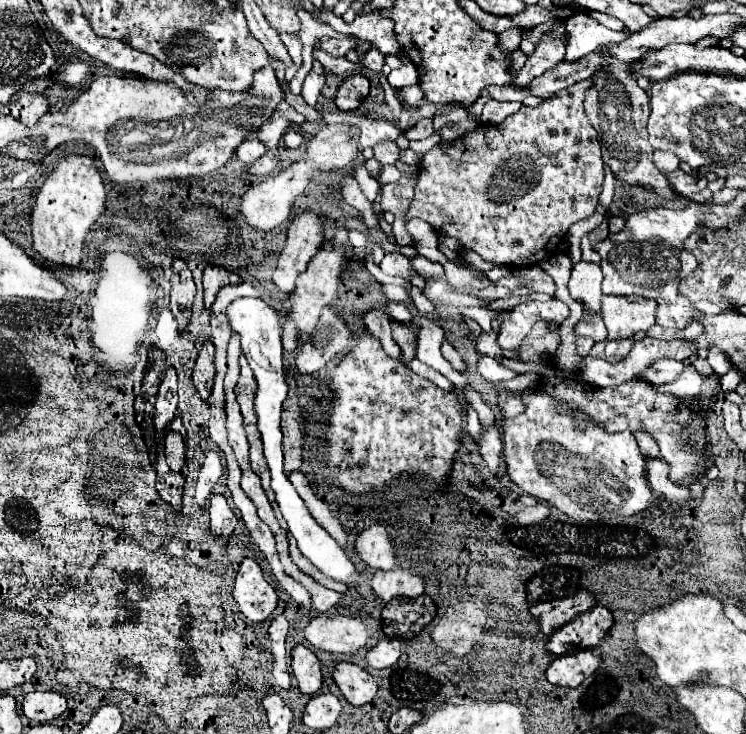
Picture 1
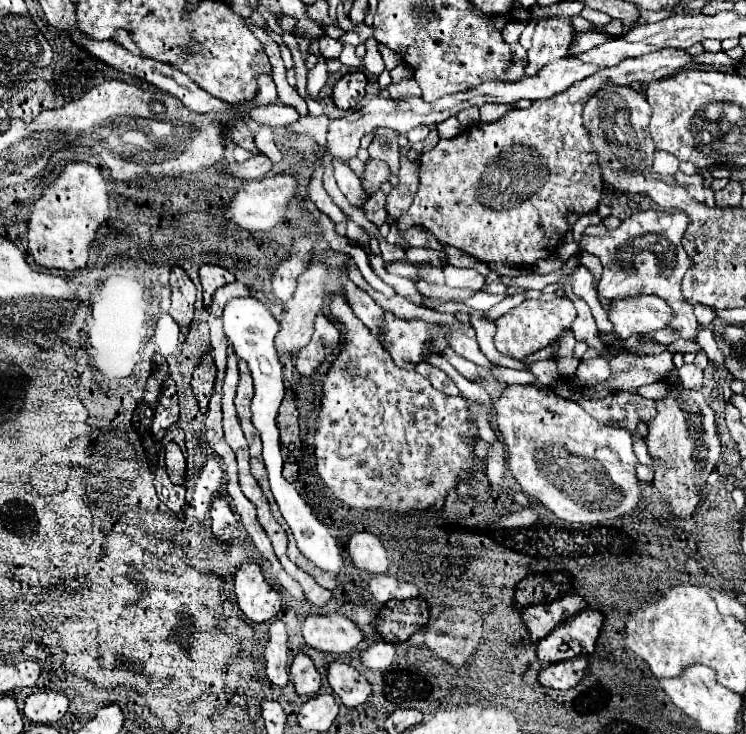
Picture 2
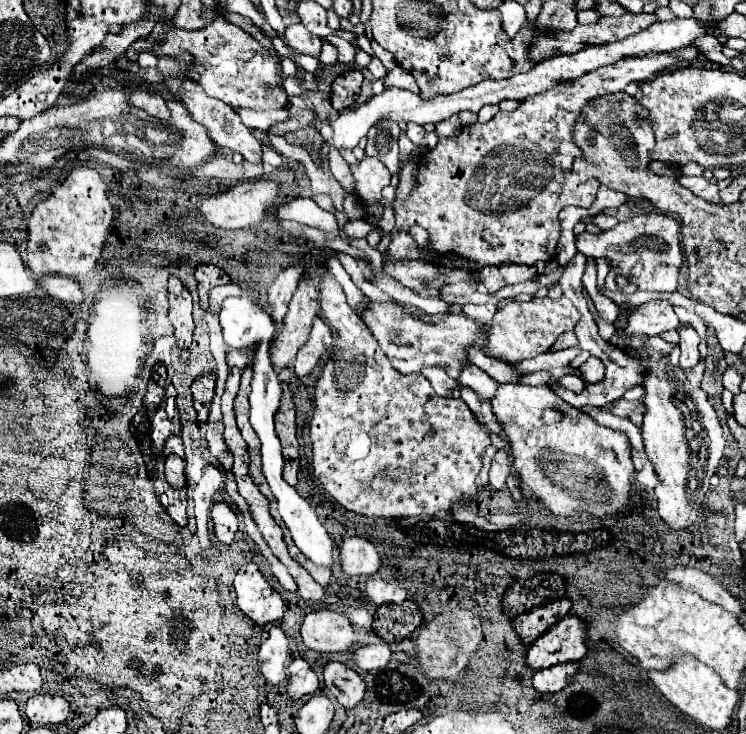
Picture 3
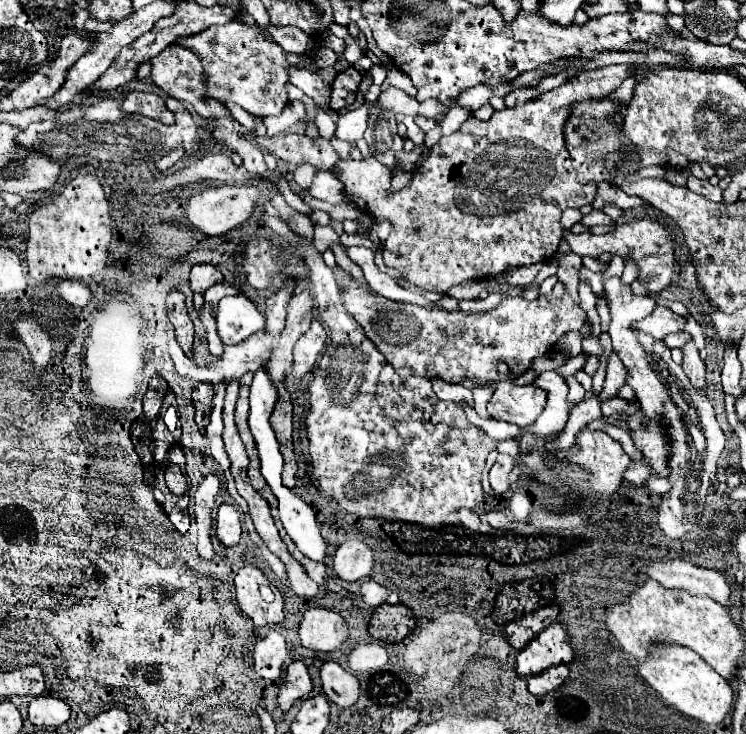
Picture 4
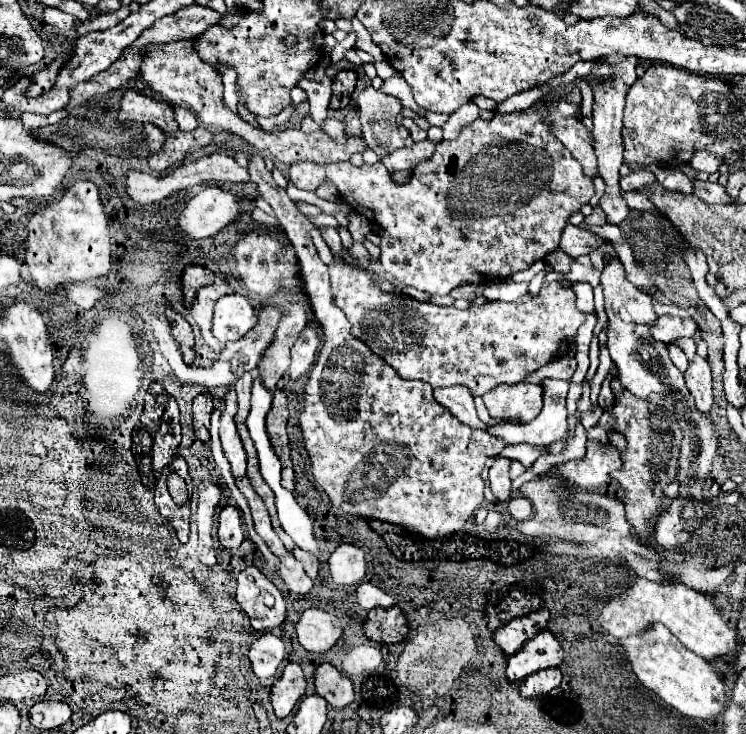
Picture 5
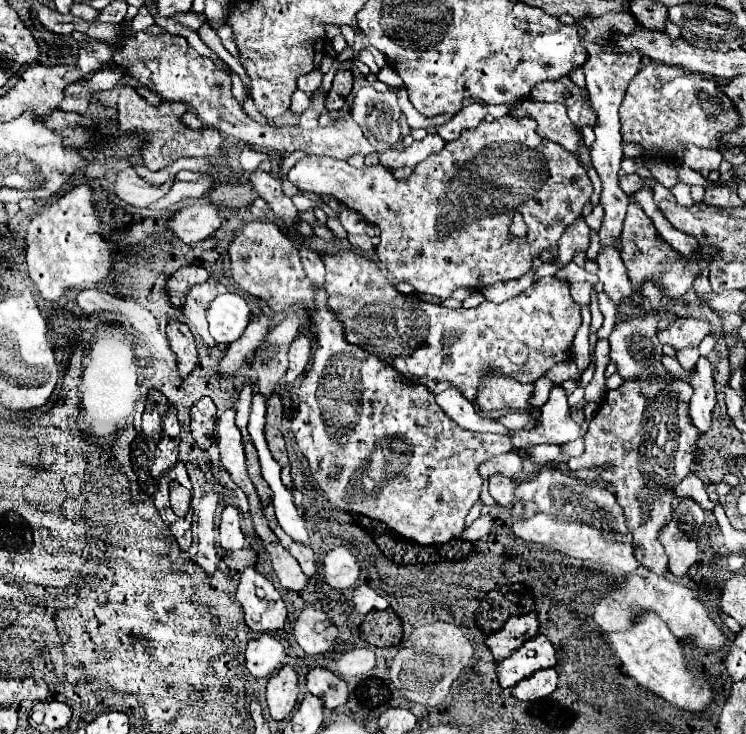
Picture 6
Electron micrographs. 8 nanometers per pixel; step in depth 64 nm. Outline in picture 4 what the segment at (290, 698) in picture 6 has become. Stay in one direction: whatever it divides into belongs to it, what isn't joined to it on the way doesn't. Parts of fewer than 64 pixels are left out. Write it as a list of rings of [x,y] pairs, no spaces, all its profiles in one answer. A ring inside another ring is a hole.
[[[292,662],[286,668],[286,676],[282,680],[282,684],[278,686],[278,708],[282,712],[288,712],[292,708],[292,704],[300,698],[306,698],[312,690],[312,680],[310,674],[304,666],[304,662]]]

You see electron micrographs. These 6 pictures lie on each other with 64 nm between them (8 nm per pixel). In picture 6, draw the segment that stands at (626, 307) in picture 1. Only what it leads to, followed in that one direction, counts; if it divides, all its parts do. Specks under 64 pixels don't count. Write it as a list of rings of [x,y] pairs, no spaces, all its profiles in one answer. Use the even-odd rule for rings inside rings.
[[[678,318],[678,320],[670,322],[670,326],[666,330],[658,332],[658,340],[662,344],[672,346],[674,350],[682,350],[688,346],[698,346],[708,334],[710,334],[710,322],[708,320]]]

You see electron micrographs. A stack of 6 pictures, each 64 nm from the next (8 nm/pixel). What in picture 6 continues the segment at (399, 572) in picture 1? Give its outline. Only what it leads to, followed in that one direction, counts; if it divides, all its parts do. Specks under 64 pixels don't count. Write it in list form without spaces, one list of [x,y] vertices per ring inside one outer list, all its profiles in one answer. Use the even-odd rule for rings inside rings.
[[[356,586],[354,596],[352,596],[352,604],[354,604],[354,608],[356,608],[358,614],[368,614],[372,610],[386,610],[390,606],[388,598],[376,594],[368,586]]]

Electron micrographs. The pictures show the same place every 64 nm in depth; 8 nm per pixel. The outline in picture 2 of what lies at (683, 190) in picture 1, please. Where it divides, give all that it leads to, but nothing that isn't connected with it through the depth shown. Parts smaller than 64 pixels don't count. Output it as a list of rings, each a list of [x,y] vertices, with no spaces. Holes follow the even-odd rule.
[[[680,174],[678,182],[680,182],[680,186],[684,186],[684,188],[690,192],[690,196],[694,196],[696,200],[706,202],[706,204],[710,204],[710,206],[714,204],[714,192],[712,192],[708,186],[704,186],[704,178],[702,178],[700,174],[694,174],[694,176],[684,176],[684,174]]]

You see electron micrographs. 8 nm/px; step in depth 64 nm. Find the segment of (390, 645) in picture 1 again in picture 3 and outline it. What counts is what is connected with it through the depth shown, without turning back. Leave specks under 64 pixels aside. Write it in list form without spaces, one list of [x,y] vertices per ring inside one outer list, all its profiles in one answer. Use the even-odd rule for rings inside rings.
[[[380,642],[380,644],[368,644],[368,646],[362,646],[354,652],[354,662],[358,666],[360,672],[368,672],[368,670],[376,670],[376,668],[382,668],[390,662],[390,648],[388,644]]]

